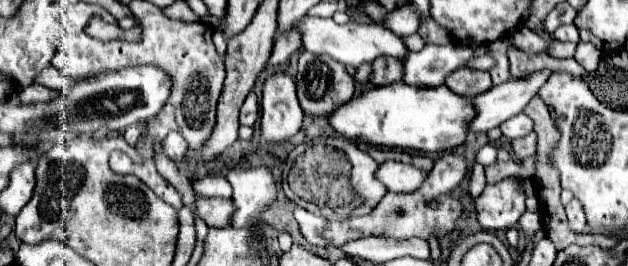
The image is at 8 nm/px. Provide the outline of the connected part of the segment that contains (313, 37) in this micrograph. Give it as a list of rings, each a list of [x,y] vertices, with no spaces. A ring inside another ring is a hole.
[[[302,18],[296,26],[302,32],[302,44],[308,52],[314,54],[330,54],[334,60],[346,66],[358,68],[360,64],[372,64],[380,56],[392,56],[392,58],[406,58],[408,48],[400,36],[394,32],[374,26],[374,24],[356,24],[356,22],[346,22],[346,24],[336,24],[332,18]]]

